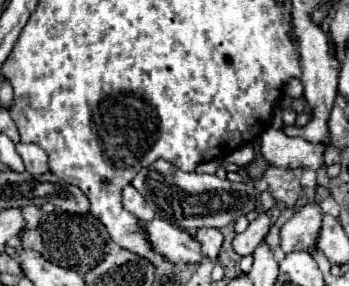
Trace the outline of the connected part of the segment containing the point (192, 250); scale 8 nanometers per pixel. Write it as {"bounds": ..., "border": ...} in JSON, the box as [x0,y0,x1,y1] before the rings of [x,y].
{"bounds":[146,217,206,263],"border":[[[160,217],[146,223],[146,233],[154,249],[172,263],[200,263],[206,259],[206,255],[202,255],[202,243],[198,243],[194,235]]]}

